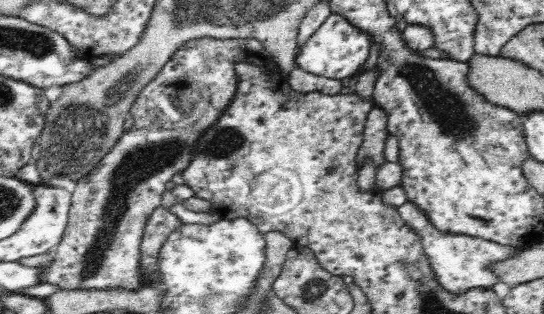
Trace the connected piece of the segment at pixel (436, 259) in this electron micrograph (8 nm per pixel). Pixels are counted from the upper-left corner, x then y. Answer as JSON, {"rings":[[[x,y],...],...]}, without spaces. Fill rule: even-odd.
{"rings":[[[409,200],[397,209],[404,223],[412,231],[420,235],[424,252],[429,258],[434,273],[436,273],[438,283],[452,294],[463,294],[470,288],[475,287],[492,289],[499,281],[496,276],[492,275],[489,267],[493,263],[506,260],[520,252],[518,249],[512,249],[512,247],[506,247],[494,241],[481,240],[479,237],[454,232],[442,232],[429,221],[427,214],[417,204]]]}

